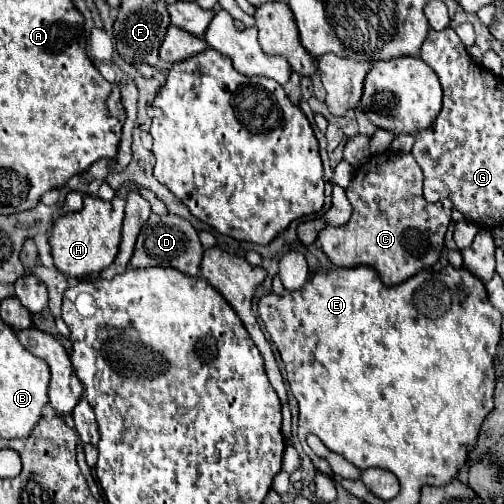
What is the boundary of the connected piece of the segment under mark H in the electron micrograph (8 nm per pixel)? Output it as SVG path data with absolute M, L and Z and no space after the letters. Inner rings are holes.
M95 195L83 197L83 209L75 213L67 213L59 217L51 229L51 253L55 259L55 267L73 279L83 279L95 271L103 271L115 261L121 241L121 225L123 225L123 209L125 199L115 197L113 201L103 201Z

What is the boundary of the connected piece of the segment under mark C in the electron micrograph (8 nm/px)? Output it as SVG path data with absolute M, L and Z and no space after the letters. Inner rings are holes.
M387 151L369 157L369 161L355 171L353 181L345 191L353 205L349 223L343 227L325 227L319 233L321 249L333 265L369 265L379 271L385 285L399 285L437 263L453 205L447 199L437 205L423 199L423 173L411 153Z

